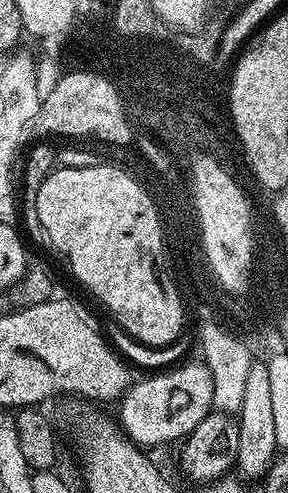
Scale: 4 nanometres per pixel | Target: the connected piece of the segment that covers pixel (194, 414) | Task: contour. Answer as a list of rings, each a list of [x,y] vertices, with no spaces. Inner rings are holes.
[[[184,362],[170,369],[151,373],[148,379],[132,382],[118,400],[119,419],[117,423],[132,443],[143,449],[159,447],[162,443],[182,441],[191,434],[206,415],[213,411],[213,377],[206,363]],[[184,366],[184,367],[183,367]]]

